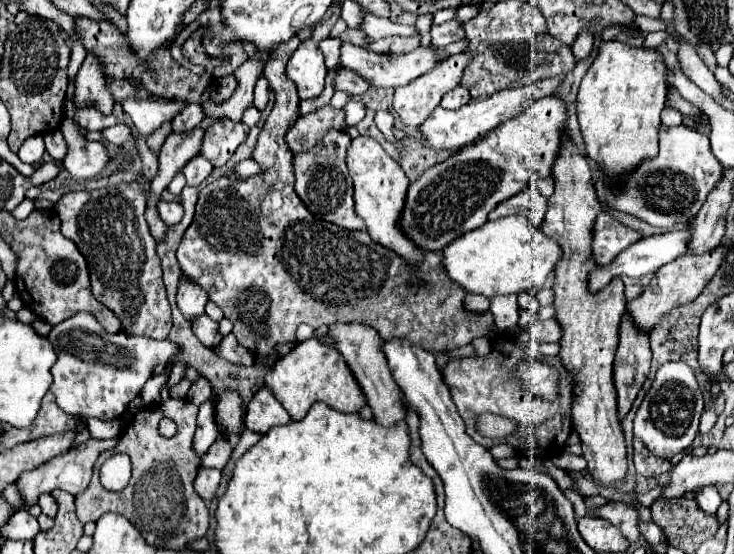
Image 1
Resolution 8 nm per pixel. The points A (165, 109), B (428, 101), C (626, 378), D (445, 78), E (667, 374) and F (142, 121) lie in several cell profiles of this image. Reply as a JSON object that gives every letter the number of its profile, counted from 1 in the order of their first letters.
{"A":1,"B":2,"C":3,"D":2,"E":4,"F":1}

